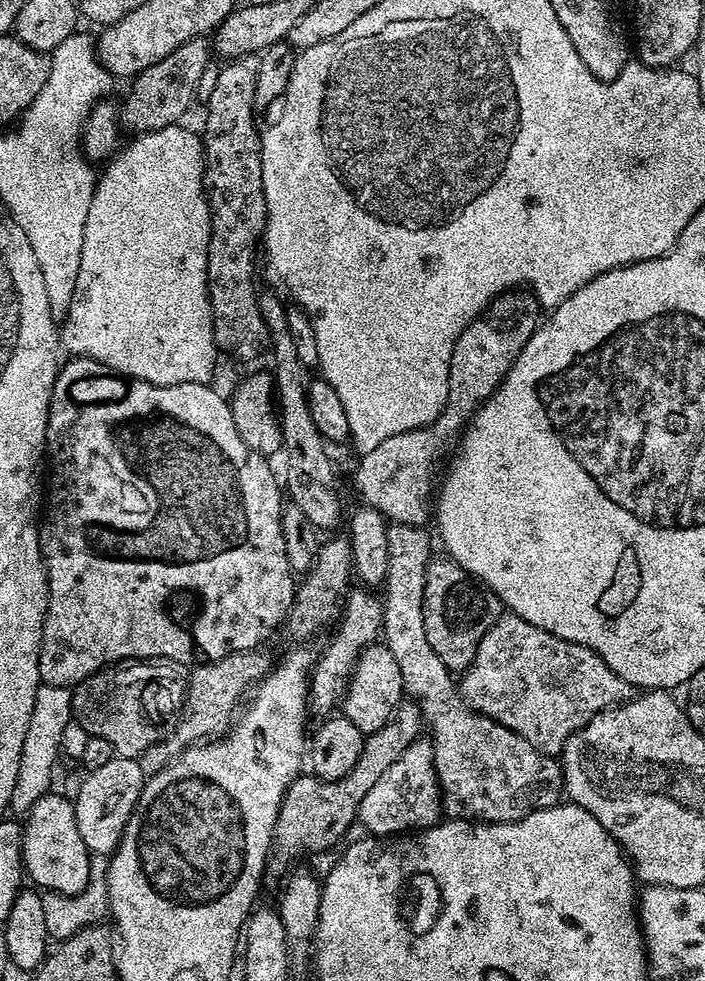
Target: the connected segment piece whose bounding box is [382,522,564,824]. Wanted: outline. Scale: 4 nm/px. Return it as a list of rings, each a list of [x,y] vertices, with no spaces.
[[[405,522],[405,524],[388,525],[388,545],[390,546],[390,566],[388,573],[382,585],[382,599],[384,602],[384,627],[382,629],[382,643],[390,650],[390,654],[394,654],[394,659],[398,662],[398,670],[402,670],[402,682],[404,683],[404,691],[415,703],[420,705],[420,712],[424,715],[424,724],[432,733],[430,739],[432,749],[434,750],[434,766],[436,767],[436,777],[440,783],[440,791],[442,793],[442,808],[449,817],[459,818],[461,820],[470,820],[473,822],[491,822],[494,824],[510,824],[514,820],[523,820],[532,812],[537,812],[539,808],[553,808],[554,805],[561,803],[562,789],[564,786],[564,778],[562,775],[562,764],[555,756],[547,756],[542,754],[534,746],[530,746],[530,742],[526,742],[526,738],[522,738],[518,734],[514,734],[512,728],[502,726],[497,720],[492,720],[488,716],[484,716],[480,712],[475,712],[464,701],[460,694],[457,681],[454,679],[453,673],[444,665],[442,658],[438,658],[438,654],[434,654],[430,641],[426,639],[426,622],[424,621],[424,595],[426,594],[426,566],[434,559],[432,552],[432,540],[428,537],[427,527]]]

